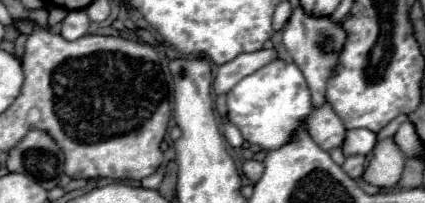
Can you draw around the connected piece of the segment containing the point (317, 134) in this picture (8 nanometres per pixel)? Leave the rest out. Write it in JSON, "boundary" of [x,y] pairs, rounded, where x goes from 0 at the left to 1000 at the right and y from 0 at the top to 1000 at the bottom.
{"boundary":[[[774,507],[736,537],[736,557],[722,576],[722,635],[736,695],[746,695],[746,714],[765,744],[798,724],[816,645],[807,596],[793,576],[793,557]]]}

